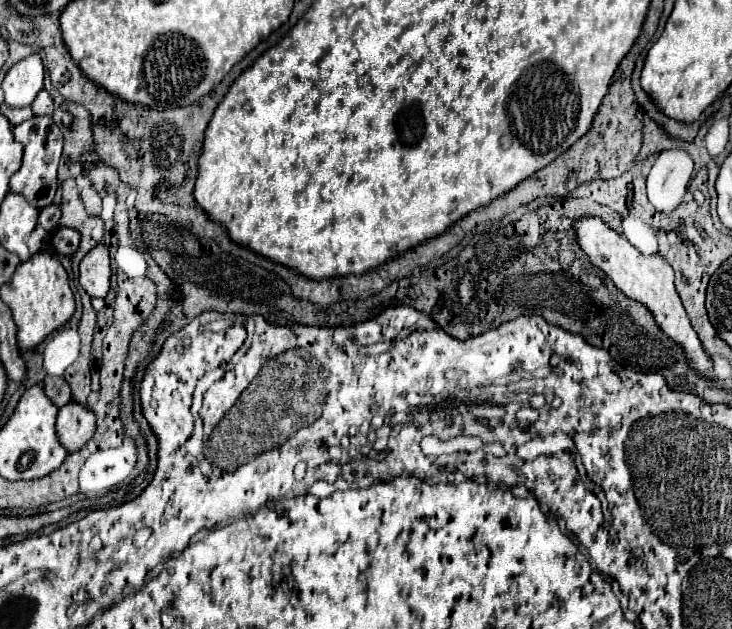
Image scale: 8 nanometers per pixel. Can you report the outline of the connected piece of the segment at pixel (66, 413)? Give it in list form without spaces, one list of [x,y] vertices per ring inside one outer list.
[[[72,401],[60,409],[56,421],[56,435],[68,453],[82,449],[90,441],[94,431],[96,417],[88,407]]]

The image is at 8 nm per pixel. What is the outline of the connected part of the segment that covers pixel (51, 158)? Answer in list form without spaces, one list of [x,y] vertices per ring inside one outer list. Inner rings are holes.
[[[34,115],[32,119],[22,121],[14,127],[14,137],[24,145],[24,161],[20,171],[16,171],[10,179],[10,191],[24,195],[36,209],[44,209],[54,201],[54,193],[58,187],[56,169],[62,155],[62,133],[52,117]]]

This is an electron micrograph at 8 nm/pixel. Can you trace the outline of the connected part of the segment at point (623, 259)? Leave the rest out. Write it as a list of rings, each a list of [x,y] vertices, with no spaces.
[[[598,217],[580,219],[574,227],[576,227],[578,243],[584,249],[584,253],[590,257],[592,265],[606,271],[606,275],[614,281],[614,285],[626,297],[630,297],[632,301],[642,303],[654,315],[654,319],[656,319],[658,327],[662,329],[662,333],[666,333],[668,339],[672,339],[676,345],[682,347],[682,351],[686,353],[686,359],[690,363],[690,369],[704,375],[706,379],[714,379],[714,363],[706,355],[706,351],[702,347],[702,341],[698,339],[694,327],[690,325],[688,313],[682,305],[682,299],[678,297],[678,293],[674,289],[674,271],[664,261],[664,257],[658,255],[658,253],[656,255],[640,253],[632,243],[628,243],[620,233],[610,229]]]

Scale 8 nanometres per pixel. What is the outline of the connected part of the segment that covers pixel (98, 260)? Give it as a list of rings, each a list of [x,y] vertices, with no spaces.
[[[96,245],[86,253],[80,263],[78,281],[90,297],[106,297],[110,289],[110,257],[106,245]]]

